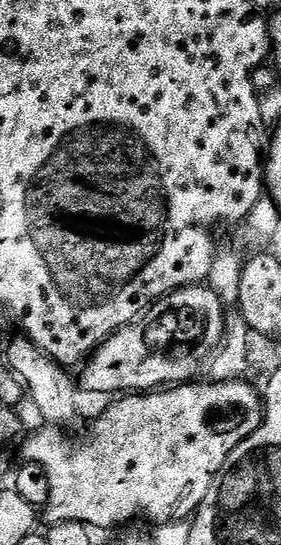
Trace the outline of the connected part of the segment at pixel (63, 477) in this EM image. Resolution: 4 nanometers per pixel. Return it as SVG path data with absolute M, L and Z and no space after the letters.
M214 380L210 384L183 382L165 390L145 394L126 394L110 404L94 420L83 440L69 440L58 426L42 426L26 441L23 439L22 460L44 466L52 494L44 509L47 525L82 523L91 529L118 528L137 516L151 520L151 525L186 522L202 504L212 486L215 474L224 466L228 454L262 424L264 400L246 380Z

